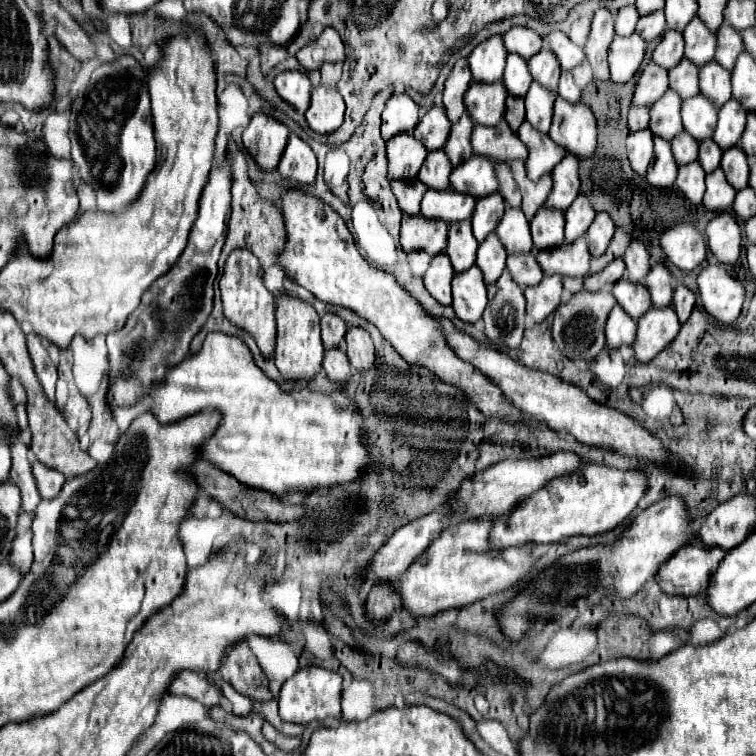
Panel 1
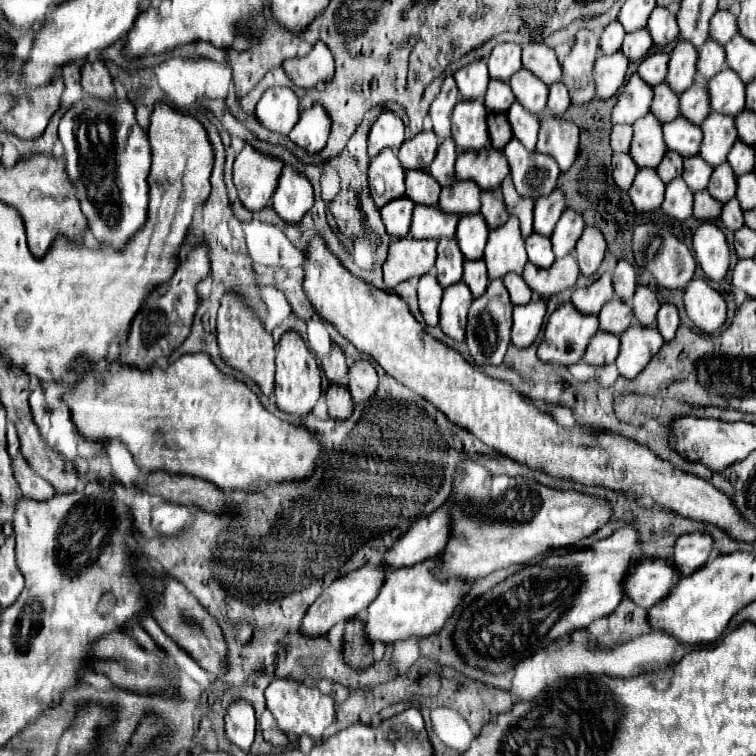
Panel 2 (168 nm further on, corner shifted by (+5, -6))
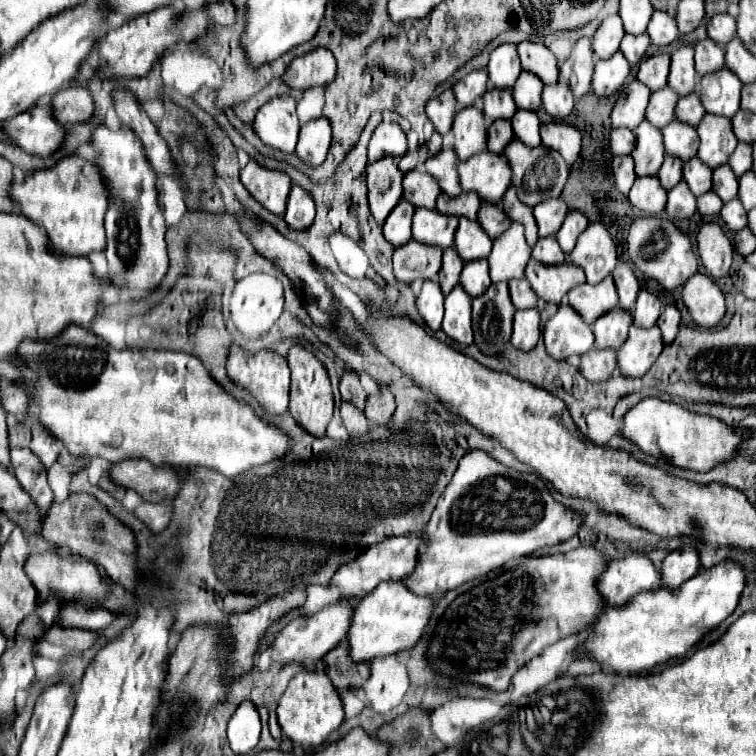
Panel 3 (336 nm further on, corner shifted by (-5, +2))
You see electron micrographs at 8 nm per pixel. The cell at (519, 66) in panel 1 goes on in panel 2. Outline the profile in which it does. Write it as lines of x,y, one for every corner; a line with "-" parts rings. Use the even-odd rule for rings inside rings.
497,80
489,82
489,88
487,88
487,94
485,94
485,102
483,102
489,112
505,114
513,102
515,100
513,100
513,92
511,92
509,84
497,82

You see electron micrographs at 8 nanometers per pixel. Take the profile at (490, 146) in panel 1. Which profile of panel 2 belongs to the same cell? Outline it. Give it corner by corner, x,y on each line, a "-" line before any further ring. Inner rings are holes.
483,148
481,152
463,152
457,156
455,162
455,178
471,180
481,190
497,190
507,174
509,174
509,164
505,164
505,156
501,156
501,150
495,148

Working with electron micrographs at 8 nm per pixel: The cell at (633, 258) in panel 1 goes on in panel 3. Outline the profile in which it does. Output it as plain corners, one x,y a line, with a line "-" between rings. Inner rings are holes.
621,262
613,270
613,278
617,284
617,294
619,294
619,308
631,310
635,308
635,296
639,294
641,282
635,276
635,270
629,262

